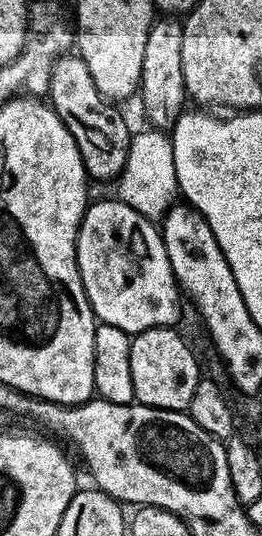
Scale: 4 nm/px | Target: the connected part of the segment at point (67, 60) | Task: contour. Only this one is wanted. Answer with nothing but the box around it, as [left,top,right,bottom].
[49,55,133,182]

